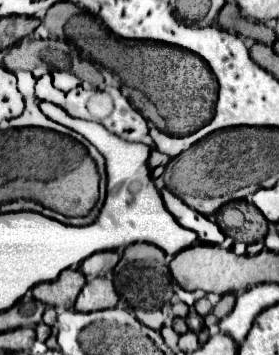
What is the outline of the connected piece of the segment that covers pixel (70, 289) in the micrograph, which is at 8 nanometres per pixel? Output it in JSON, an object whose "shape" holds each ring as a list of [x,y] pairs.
{"shape":[[[68,268],[64,270],[64,274],[60,274],[60,278],[56,278],[56,282],[42,282],[40,286],[34,286],[32,294],[36,300],[48,306],[72,308],[84,284],[86,284],[84,274],[76,268]]]}

